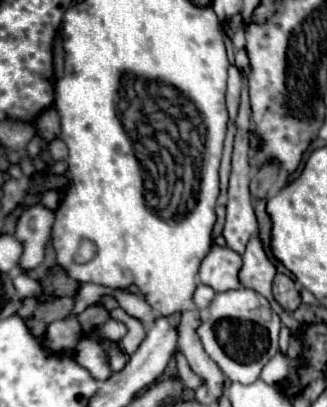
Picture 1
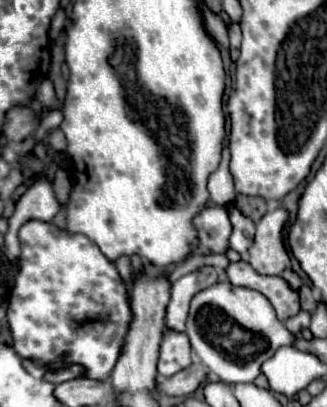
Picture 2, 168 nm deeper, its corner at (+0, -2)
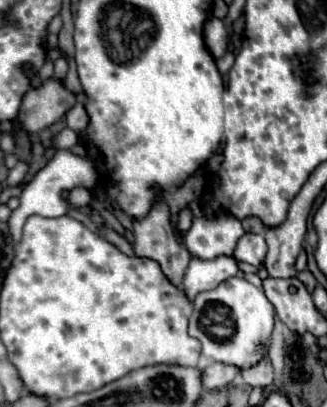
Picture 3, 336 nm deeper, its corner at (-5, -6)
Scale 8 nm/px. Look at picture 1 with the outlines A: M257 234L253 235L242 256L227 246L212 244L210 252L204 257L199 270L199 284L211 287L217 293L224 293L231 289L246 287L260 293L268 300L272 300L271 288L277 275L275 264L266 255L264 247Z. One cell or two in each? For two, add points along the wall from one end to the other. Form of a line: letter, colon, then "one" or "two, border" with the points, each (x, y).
A: two, border (242, 256), (242, 262), (237, 273), (237, 280), (241, 286)

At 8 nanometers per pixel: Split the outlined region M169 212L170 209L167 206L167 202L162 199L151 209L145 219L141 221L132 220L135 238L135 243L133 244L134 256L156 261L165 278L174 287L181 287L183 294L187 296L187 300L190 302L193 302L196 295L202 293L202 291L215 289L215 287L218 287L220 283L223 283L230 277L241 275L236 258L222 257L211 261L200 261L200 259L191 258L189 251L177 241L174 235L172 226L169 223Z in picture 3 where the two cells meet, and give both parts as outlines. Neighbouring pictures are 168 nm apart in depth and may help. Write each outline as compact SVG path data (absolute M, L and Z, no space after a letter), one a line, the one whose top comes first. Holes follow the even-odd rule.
M162 199L151 209L145 219L141 221L132 220L135 238L135 243L133 244L134 256L156 261L159 264L161 272L165 275L165 278L167 278L174 287L180 288L187 266L189 266L189 262L191 261L191 255L186 247L177 241L173 229L171 228L172 226L169 223L169 212L170 209L167 206L167 202Z
M191 258L182 281L182 291L187 300L193 302L202 291L215 289L230 277L241 275L236 258L218 258L200 261Z

